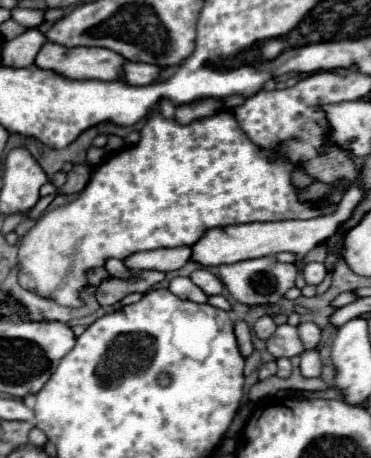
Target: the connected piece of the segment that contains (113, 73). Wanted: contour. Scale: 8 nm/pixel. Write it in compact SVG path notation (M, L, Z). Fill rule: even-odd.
M45 43L35 59L41 69L61 69L65 77L115 81L123 77L123 65L127 59L111 49L99 47L73 47L67 49L57 43Z

